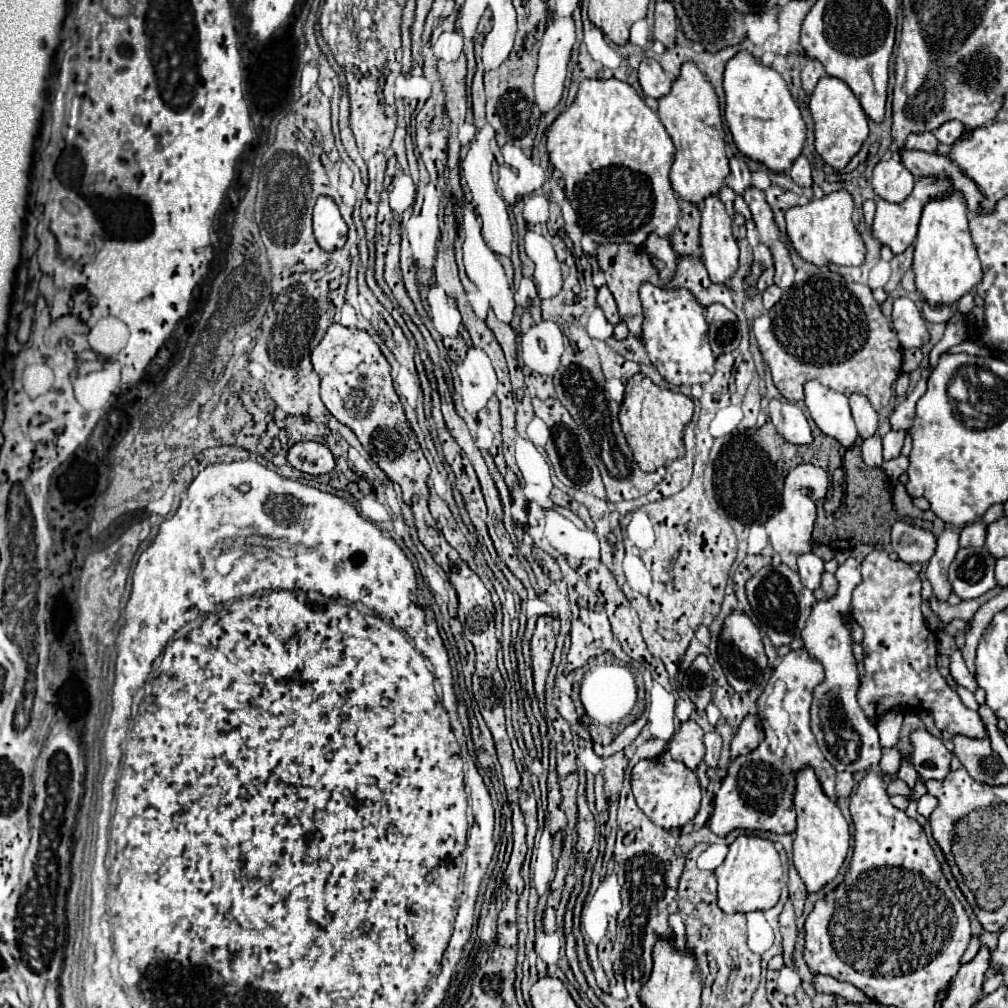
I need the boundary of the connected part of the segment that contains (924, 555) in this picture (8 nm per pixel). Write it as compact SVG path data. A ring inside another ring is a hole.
M898 521L892 527L892 547L906 563L926 563L936 551L936 537L928 529Z

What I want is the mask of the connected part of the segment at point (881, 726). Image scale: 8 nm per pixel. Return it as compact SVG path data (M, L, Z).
M894 709L880 715L880 719L876 723L876 729L878 729L878 735L880 735L880 745L882 747L894 747L898 743L902 719L904 719L904 715L900 711L894 711Z

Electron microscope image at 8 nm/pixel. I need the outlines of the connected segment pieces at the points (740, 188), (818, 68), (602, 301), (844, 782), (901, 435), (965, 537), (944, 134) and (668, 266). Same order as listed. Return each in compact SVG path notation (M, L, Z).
M740 157L730 159L730 175L726 177L726 185L732 187L738 195L744 193L746 187L750 187L750 169Z
M806 55L806 67L802 69L802 87L810 95L818 83L818 79L824 75L824 67L820 61Z
M600 287L600 289L598 289L598 305L600 305L600 309L604 311L606 319L608 319L612 325L618 325L620 315L618 315L616 301L614 301L614 297L612 297L612 293L610 293L608 287Z
M838 773L836 775L836 793L838 797L848 797L852 793L852 787L854 787L854 779L852 779L852 773Z
M890 431L888 435L882 437L882 443L884 443L884 461L894 459L894 457L900 455L904 439L906 439L906 431Z
M974 521L960 531L960 547L984 547L986 527L980 521Z
M948 121L934 135L936 135L936 139L940 143L952 145L952 143L956 143L960 139L960 135L964 135L964 131L966 131L966 125L962 125L960 121Z
M656 233L648 235L646 243L644 243L646 253L652 259L652 265L658 269L660 279L672 279L674 271L676 271L676 261L674 261L674 249L670 247L670 243L662 237L658 237Z

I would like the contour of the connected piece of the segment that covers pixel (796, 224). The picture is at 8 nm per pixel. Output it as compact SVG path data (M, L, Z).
M836 191L836 193L830 193L822 199L812 199L808 205L804 207L792 207L784 213L784 219L786 219L786 233L788 233L788 239L794 247L794 251L808 263L814 263L818 267L824 267L828 263L834 263L834 265L862 265L864 263L864 245L852 225L852 211L854 211L854 201L850 197L848 191Z

